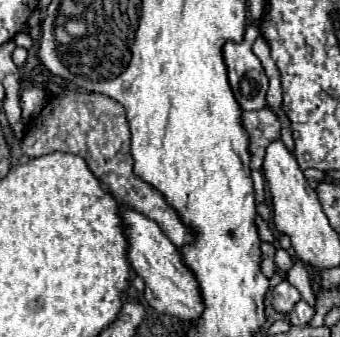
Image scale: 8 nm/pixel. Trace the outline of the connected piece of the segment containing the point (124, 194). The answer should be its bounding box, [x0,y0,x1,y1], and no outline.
[20,91,196,249]

